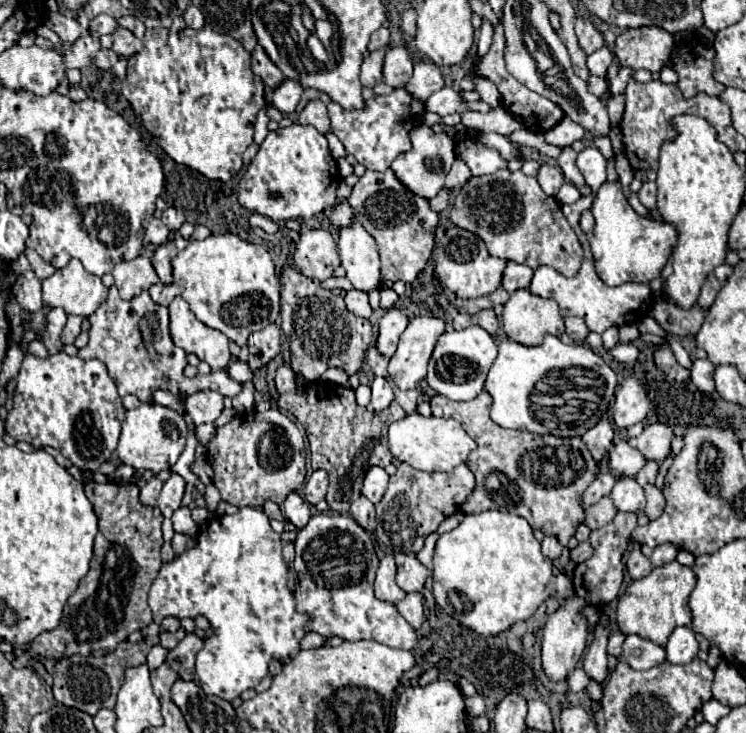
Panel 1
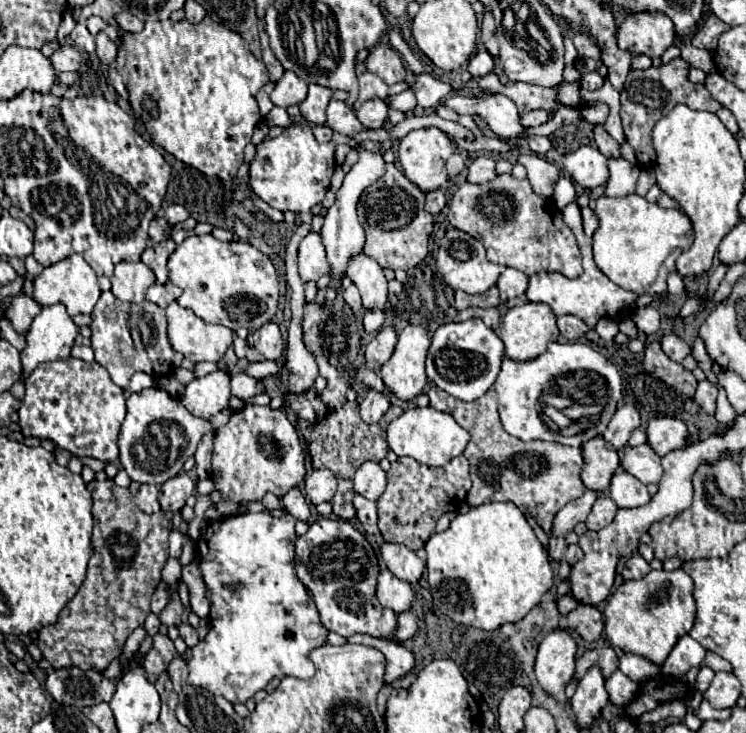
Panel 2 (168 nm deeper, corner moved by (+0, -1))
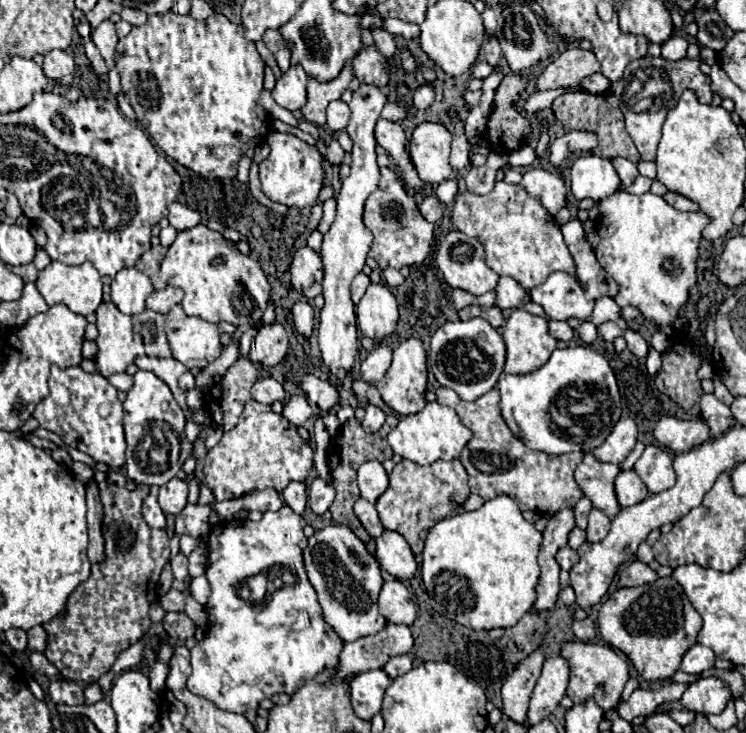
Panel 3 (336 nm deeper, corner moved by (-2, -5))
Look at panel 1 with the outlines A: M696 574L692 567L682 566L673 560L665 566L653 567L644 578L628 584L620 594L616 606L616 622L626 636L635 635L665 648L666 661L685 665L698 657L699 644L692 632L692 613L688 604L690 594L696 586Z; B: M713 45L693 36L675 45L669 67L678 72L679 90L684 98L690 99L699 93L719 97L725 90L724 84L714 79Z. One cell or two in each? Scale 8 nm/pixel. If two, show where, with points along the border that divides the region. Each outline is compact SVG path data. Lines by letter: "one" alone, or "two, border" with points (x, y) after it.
A: two, border (690, 627), (687, 625), (676, 627), (668, 636), (665, 647)
B: one

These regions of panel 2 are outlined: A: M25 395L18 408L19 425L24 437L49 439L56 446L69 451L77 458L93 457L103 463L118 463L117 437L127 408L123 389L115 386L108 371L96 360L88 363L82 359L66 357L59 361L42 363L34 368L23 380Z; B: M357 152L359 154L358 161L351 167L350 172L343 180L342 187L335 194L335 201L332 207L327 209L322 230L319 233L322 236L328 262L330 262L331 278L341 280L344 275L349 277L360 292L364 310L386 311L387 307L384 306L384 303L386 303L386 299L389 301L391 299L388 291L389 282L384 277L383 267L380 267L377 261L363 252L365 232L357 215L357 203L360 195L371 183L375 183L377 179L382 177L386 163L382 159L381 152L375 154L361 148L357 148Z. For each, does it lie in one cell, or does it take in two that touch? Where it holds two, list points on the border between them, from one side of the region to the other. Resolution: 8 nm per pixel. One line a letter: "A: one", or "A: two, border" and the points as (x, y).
A: one
B: two, border (362, 252), (354, 254), (347, 261), (345, 274)

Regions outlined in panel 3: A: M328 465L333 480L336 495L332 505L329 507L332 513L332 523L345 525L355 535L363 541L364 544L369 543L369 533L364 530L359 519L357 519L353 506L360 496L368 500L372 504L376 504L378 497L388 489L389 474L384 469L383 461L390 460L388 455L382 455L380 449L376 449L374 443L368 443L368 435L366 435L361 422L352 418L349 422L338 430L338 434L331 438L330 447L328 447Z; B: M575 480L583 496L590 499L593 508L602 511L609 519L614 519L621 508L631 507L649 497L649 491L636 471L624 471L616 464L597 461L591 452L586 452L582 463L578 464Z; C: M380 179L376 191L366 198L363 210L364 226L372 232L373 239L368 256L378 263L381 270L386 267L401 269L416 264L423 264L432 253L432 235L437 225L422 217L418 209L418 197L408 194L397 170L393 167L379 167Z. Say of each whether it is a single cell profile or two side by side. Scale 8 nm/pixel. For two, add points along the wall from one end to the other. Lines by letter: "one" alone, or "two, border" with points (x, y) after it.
A: two, border (381, 462), (377, 459), (368, 459), (357, 469), (356, 483), (360, 495)
B: two, border (621, 470), (614, 480), (614, 491), (620, 508)
C: one

